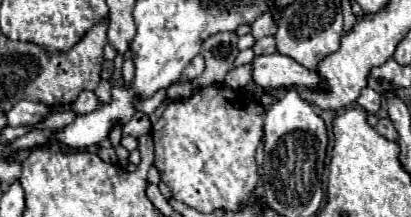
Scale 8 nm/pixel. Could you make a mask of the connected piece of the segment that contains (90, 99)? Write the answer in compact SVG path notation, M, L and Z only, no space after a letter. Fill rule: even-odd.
M82 92L76 98L76 102L72 102L72 110L76 114L88 114L88 112L96 110L96 106L98 106L98 98L94 92Z

